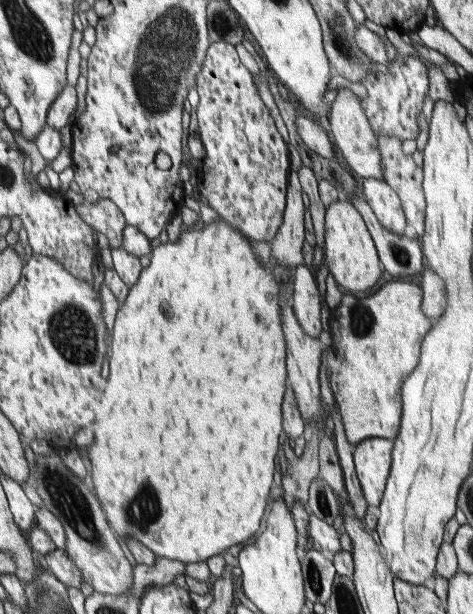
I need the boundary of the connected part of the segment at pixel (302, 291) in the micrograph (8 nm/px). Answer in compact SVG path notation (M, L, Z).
M296 266L292 282L292 310L302 332L310 338L316 338L322 332L320 324L320 298L314 282L314 272L310 268Z

